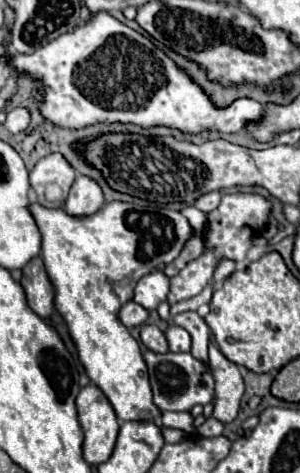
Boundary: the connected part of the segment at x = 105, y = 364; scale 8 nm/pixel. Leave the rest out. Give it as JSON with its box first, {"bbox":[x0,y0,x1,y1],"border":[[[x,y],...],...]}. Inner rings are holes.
{"bbox":[31,201,203,421],"border":[[[111,201],[91,217],[71,217],[63,209],[47,209],[39,203],[31,203],[31,213],[39,225],[43,245],[41,257],[45,261],[47,275],[55,287],[55,309],[67,321],[69,333],[77,345],[79,361],[83,363],[89,379],[105,393],[109,403],[113,405],[117,417],[121,421],[155,421],[163,415],[159,407],[153,403],[153,391],[149,385],[147,365],[141,357],[139,343],[129,335],[127,327],[117,319],[117,311],[123,303],[131,301],[135,283],[151,273],[163,271],[179,253],[191,237],[203,237],[203,231],[197,231],[189,225],[187,217],[181,211],[159,209],[159,207],[143,207],[137,203],[121,203]]]}

